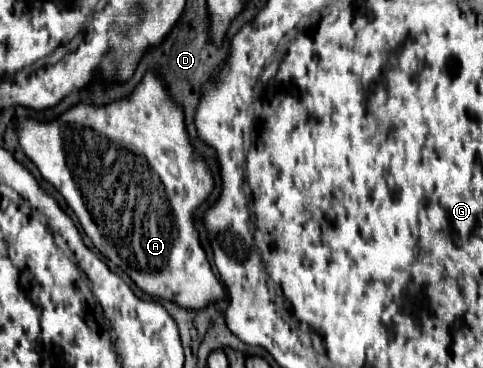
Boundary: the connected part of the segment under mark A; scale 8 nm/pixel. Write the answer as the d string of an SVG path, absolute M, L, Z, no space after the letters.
M146 72L134 94L126 100L112 102L110 110L108 106L94 108L78 104L54 122L18 120L18 142L42 178L66 198L94 246L122 268L140 290L196 310L224 298L224 288L212 274L192 222L194 210L210 196L214 182L204 160L190 148L182 108L168 98L168 90L156 74Z

